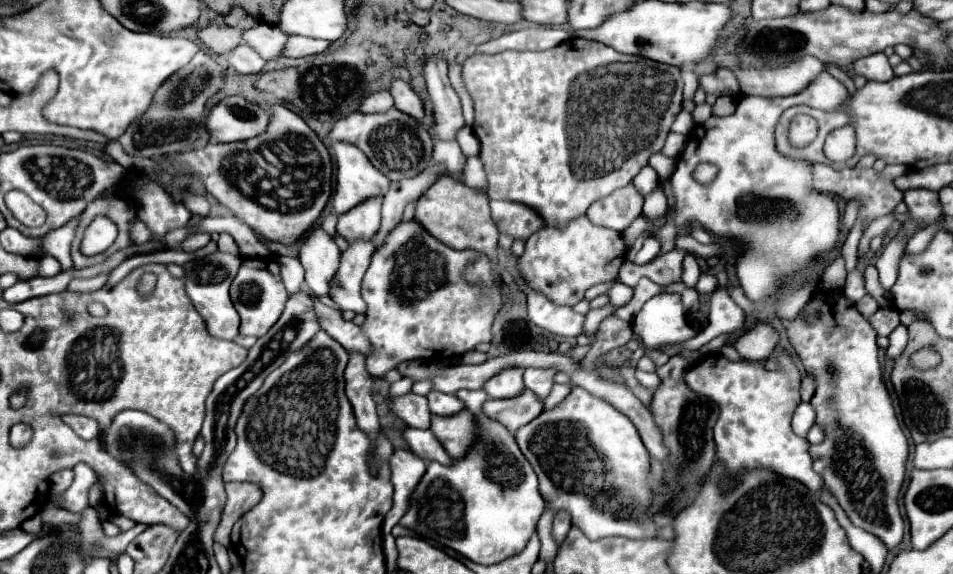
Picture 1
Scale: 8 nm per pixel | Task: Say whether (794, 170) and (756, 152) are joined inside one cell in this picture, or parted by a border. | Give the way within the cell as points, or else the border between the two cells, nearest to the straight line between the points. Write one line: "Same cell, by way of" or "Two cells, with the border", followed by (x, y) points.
Same cell, by way of (775, 158)

